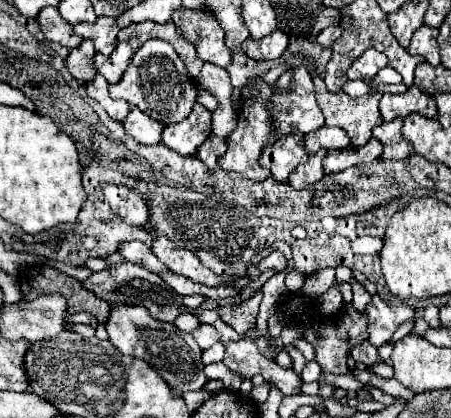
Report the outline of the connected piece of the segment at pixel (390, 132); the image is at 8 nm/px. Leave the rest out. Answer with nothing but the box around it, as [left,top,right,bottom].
[372,118,414,160]

